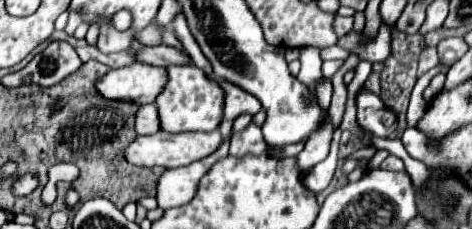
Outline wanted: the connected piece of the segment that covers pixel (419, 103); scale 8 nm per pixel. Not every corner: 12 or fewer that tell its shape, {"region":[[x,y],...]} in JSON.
{"region":[[438,66],[418,78],[408,106],[408,126],[420,122],[424,108],[424,88],[430,84]]}

